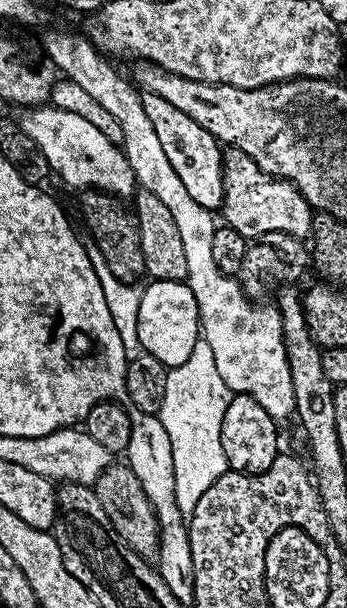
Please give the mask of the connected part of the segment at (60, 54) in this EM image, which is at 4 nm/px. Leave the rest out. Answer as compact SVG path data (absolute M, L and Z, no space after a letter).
M66 30L48 31L42 38L42 46L46 49L45 57L69 81L80 84L84 92L89 92L103 108L112 112L120 124L120 132L124 132L121 145L125 149L128 164L132 164L137 185L155 194L172 211L188 260L185 283L192 288L192 296L196 296L200 338L208 344L208 348L212 348L220 380L224 380L224 384L234 394L249 394L275 420L291 417L295 413L292 372L289 370L281 314L277 305L257 306L258 302L248 297L237 277L218 271L212 256L215 215L196 204L192 196L188 196L180 176L176 176L176 171L172 169L172 160L168 160L160 139L156 137L156 128L152 128L148 112L144 112L142 94L138 87L127 75L125 78L110 63L113 61L93 42L83 35L82 38L78 34L69 34Z

